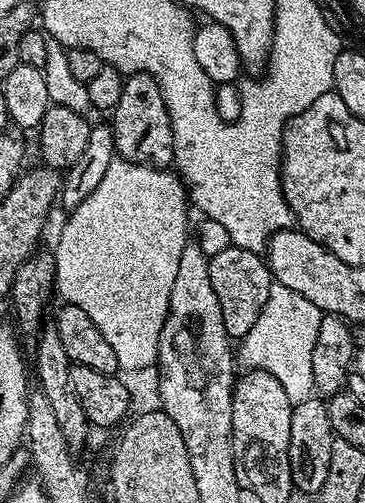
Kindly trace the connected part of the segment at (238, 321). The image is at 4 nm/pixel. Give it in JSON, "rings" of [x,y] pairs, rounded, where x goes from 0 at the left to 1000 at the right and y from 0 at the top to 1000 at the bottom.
{"rings":[[[630,489],[575,511],[573,561],[584,561],[584,584],[595,584],[595,600],[605,600],[605,632],[616,640],[625,668],[677,668],[704,642],[704,632],[715,632],[715,616],[726,616],[726,600],[748,563],[729,515],[707,501]]]}

